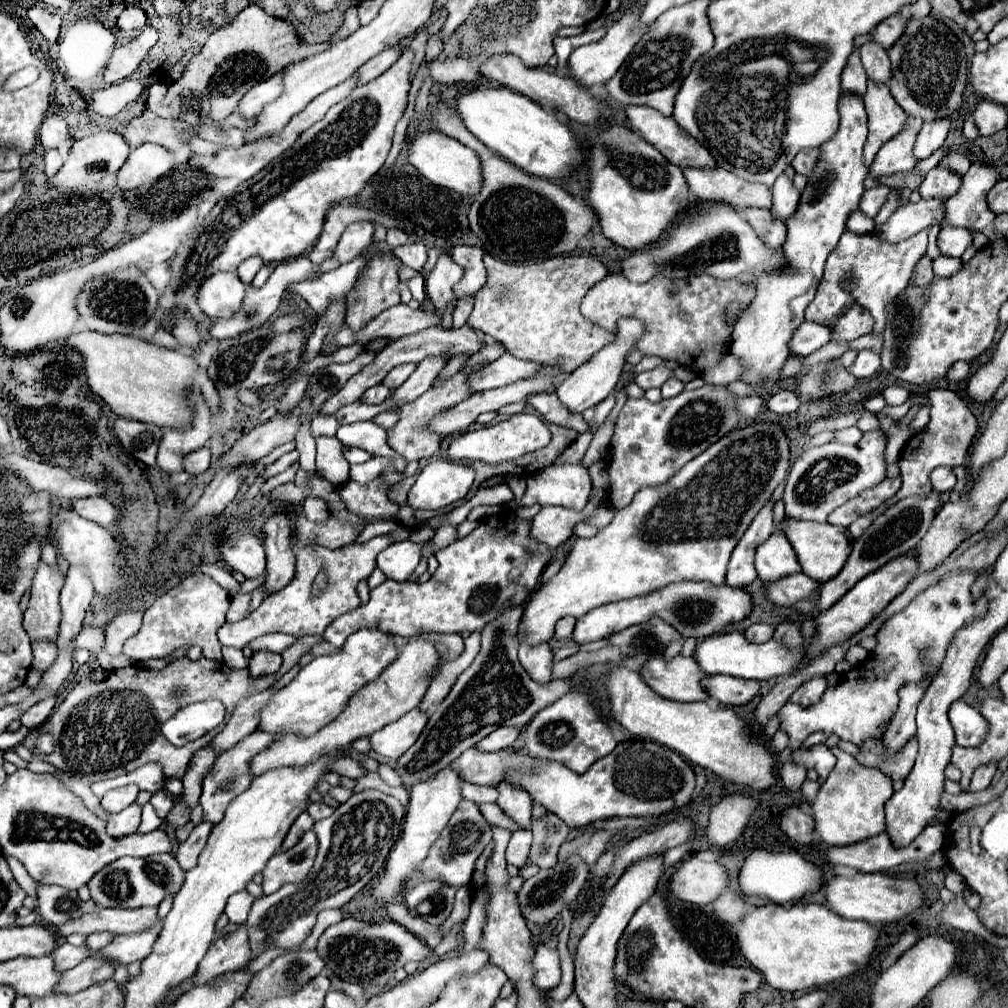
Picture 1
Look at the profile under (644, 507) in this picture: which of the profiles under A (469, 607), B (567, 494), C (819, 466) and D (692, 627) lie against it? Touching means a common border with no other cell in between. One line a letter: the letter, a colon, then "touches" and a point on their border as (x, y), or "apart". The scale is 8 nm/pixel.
A: touches (531, 593)
B: apart
C: touches (788, 470)
D: touches (651, 593)

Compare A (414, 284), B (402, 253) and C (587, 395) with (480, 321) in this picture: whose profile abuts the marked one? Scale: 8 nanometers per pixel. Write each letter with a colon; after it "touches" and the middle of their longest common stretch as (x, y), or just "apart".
A: apart
B: apart
C: touches (592, 356)

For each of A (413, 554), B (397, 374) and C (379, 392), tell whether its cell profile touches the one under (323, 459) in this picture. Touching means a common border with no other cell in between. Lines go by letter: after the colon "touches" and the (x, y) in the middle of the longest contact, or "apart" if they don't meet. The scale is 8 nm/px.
A: apart
B: apart
C: apart

